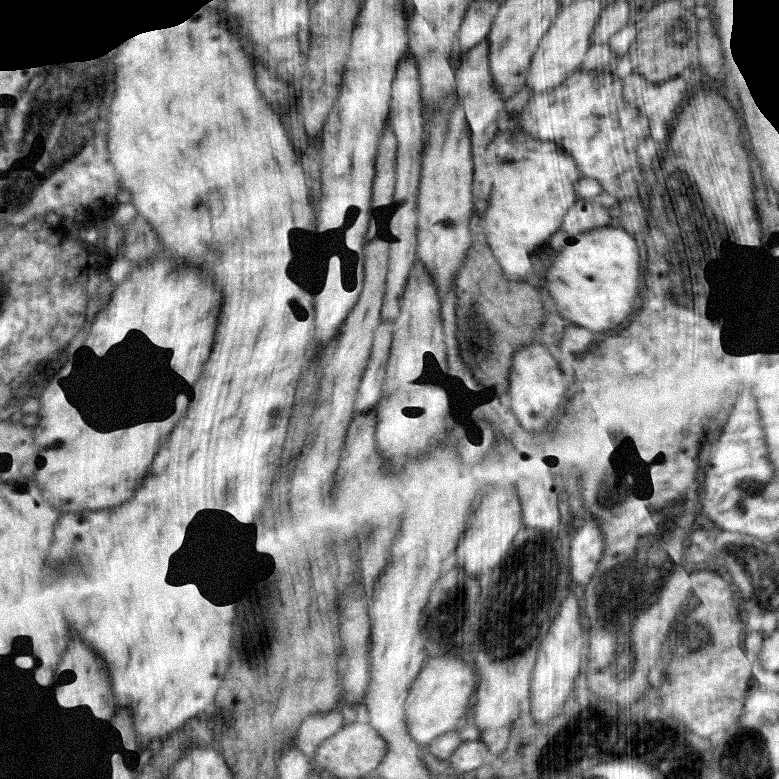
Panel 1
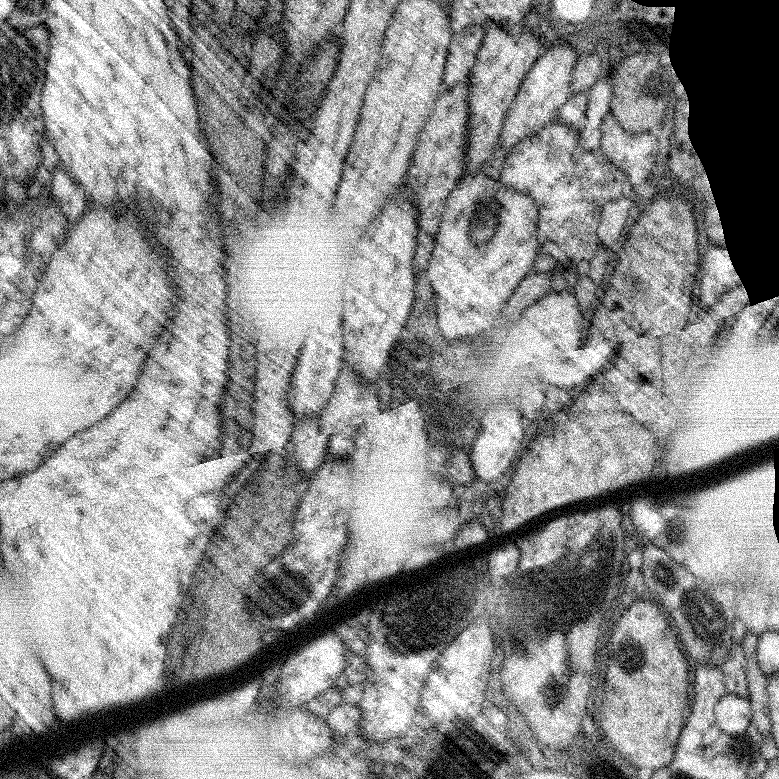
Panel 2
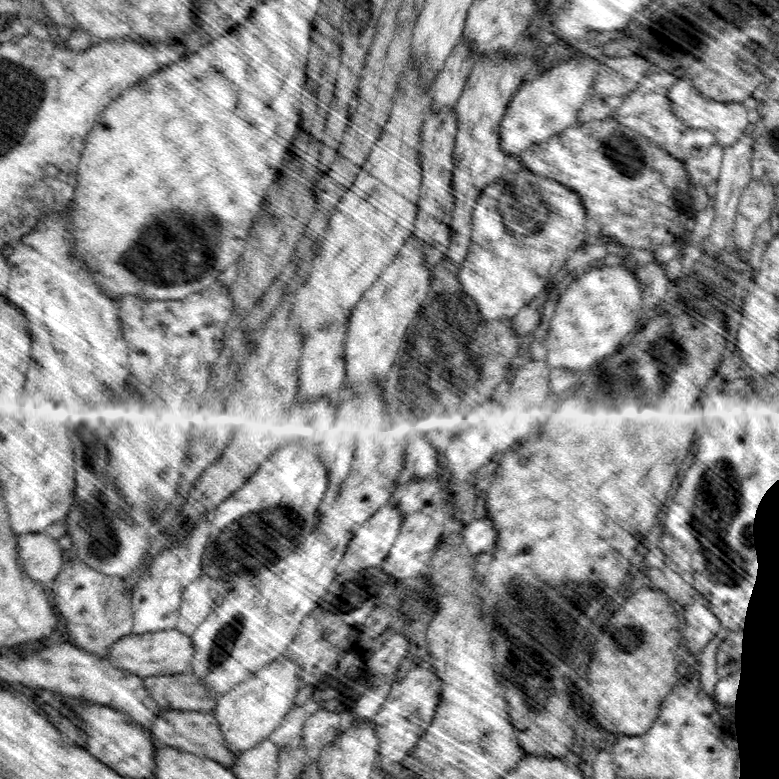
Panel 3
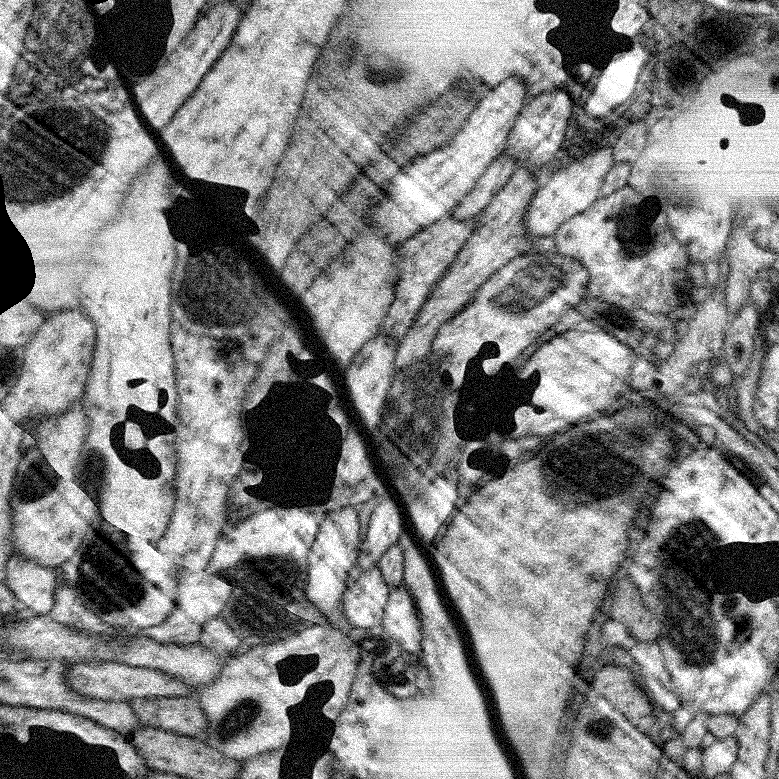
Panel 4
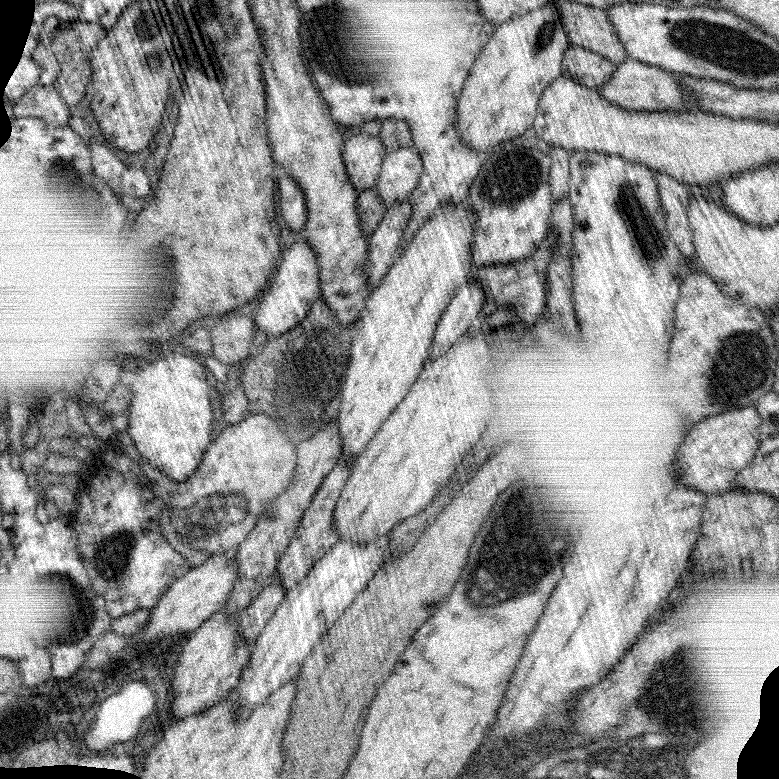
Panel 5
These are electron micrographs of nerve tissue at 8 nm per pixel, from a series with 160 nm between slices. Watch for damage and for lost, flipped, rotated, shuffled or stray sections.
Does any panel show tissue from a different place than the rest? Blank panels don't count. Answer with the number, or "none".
none

